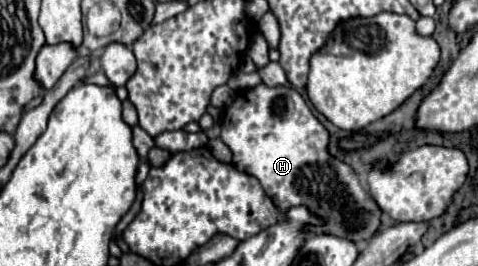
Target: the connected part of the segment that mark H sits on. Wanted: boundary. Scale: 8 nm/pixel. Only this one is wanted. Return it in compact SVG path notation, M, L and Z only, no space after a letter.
M261 84L237 94L231 108L223 110L221 140L233 152L233 166L255 176L277 208L287 210L305 204L327 222L317 228L311 226L311 232L325 232L363 244L379 230L381 210L361 188L353 170L329 156L329 132L289 84L277 88Z

